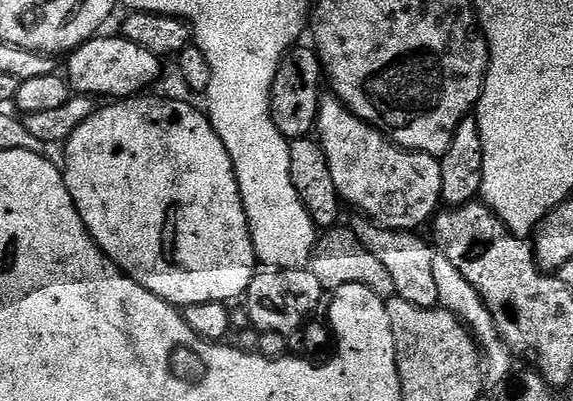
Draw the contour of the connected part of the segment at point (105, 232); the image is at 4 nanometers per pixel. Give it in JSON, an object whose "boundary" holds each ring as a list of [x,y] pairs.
{"boundary":[[[127,97],[121,101],[111,102],[111,107],[95,110],[93,115],[87,117],[83,123],[71,133],[70,138],[66,140],[64,144],[64,150],[66,150],[66,167],[64,163],[64,174],[66,176],[66,187],[72,193],[74,198],[74,204],[76,209],[80,213],[80,217],[84,221],[84,225],[90,230],[90,235],[97,241],[98,246],[122,268],[126,274],[131,275],[135,281],[139,283],[144,289],[148,289],[152,293],[156,293],[161,299],[166,299],[170,303],[173,303],[175,307],[179,309],[185,309],[196,305],[197,303],[203,303],[204,301],[216,301],[217,303],[226,303],[237,297],[245,296],[246,291],[250,288],[250,282],[254,279],[254,273],[256,270],[256,256],[254,253],[254,239],[250,236],[250,226],[248,225],[248,217],[246,216],[246,210],[242,204],[242,198],[240,197],[240,189],[238,188],[238,182],[236,181],[236,173],[234,172],[234,166],[232,165],[232,157],[228,157],[228,149],[224,149],[224,141],[220,141],[220,137],[214,132],[214,126],[211,125],[209,118],[199,108],[193,107],[190,104],[181,103],[180,101],[159,99],[157,97]]]}

